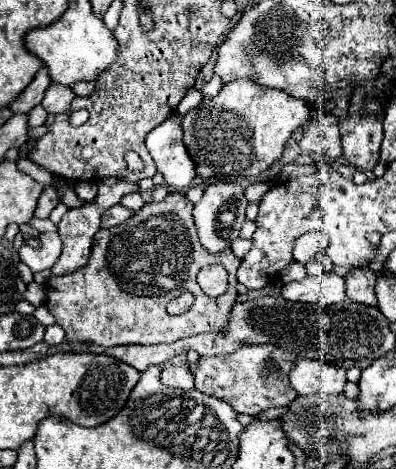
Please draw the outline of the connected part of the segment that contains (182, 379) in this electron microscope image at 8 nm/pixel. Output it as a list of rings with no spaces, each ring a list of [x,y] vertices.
[[[167,365],[161,373],[161,383],[173,389],[193,389],[193,375],[185,365]]]

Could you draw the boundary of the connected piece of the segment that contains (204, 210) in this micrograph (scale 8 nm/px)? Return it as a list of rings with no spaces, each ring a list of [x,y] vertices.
[[[213,183],[205,189],[201,201],[195,205],[193,217],[195,217],[195,227],[201,245],[209,253],[221,253],[229,249],[229,245],[239,237],[241,225],[245,221],[245,207],[247,199],[243,197],[243,187],[235,183]]]

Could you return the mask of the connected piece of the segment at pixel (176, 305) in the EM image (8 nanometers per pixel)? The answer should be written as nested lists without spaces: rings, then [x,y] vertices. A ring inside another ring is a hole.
[[[185,291],[185,293],[179,295],[177,299],[173,299],[173,301],[166,306],[166,310],[168,313],[185,313],[185,311],[192,306],[193,301],[194,296],[189,291]]]

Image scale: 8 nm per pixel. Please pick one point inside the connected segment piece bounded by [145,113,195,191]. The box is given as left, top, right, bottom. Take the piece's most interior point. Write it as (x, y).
(164, 143)

